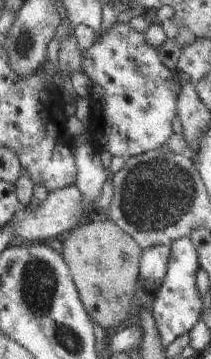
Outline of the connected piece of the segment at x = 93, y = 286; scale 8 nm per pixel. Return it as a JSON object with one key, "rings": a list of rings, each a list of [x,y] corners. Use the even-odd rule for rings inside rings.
{"rings":[[[103,220],[98,222],[88,221],[73,230],[70,230],[67,239],[59,245],[60,253],[69,270],[71,278],[77,288],[77,292],[89,318],[108,333],[112,334],[116,331],[121,322],[127,319],[133,308],[133,299],[135,298],[135,287],[140,281],[140,264],[141,251],[140,246],[133,240],[129,234],[125,234],[119,225],[111,220]]]}

